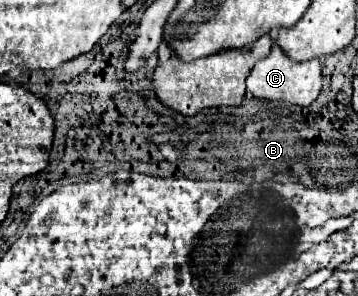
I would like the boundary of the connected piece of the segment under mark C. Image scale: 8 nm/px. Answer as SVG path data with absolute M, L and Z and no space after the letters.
M273 43L271 53L255 63L247 77L247 91L259 99L281 99L301 107L309 107L321 91L321 63L319 59L309 59L307 63L295 63L283 55L283 49Z

